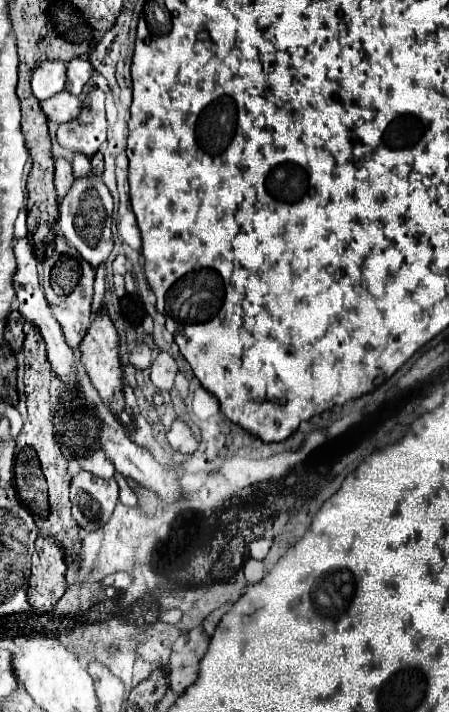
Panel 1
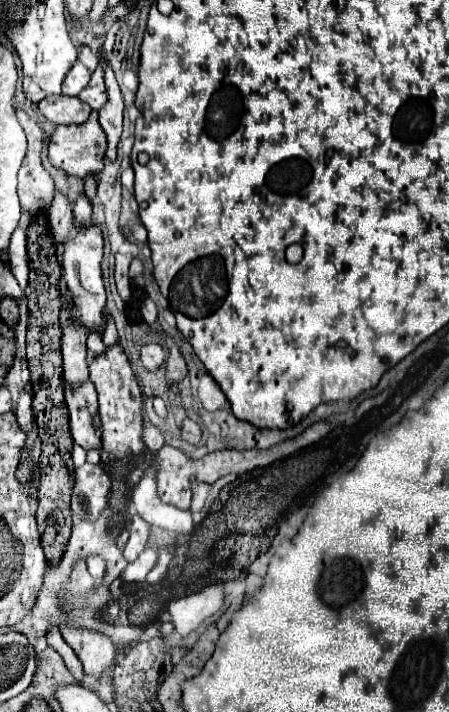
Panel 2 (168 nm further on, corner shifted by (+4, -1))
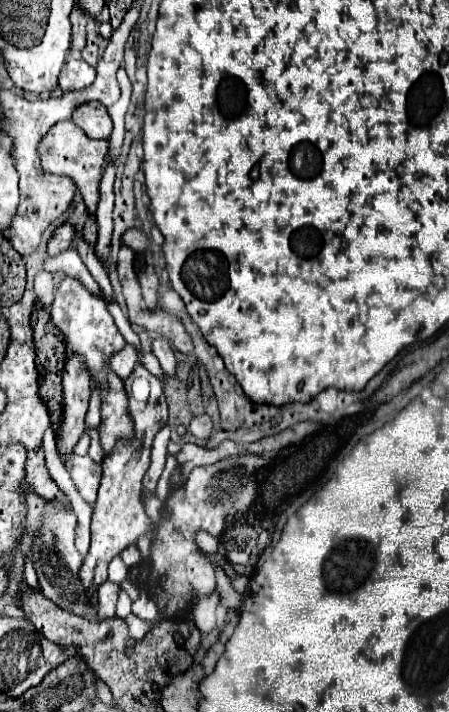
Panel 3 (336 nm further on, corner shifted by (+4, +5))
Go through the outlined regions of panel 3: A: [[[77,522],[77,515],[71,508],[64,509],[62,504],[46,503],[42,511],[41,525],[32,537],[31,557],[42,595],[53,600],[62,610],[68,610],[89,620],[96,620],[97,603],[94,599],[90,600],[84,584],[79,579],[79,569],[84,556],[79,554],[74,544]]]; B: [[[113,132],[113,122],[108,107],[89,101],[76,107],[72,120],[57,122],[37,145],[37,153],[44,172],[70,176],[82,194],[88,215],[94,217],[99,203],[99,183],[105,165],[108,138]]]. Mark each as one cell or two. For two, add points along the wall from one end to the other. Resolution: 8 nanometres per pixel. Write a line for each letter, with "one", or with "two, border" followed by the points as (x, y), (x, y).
A: one
B: two, border (71, 121), (92, 139), (107, 140)

